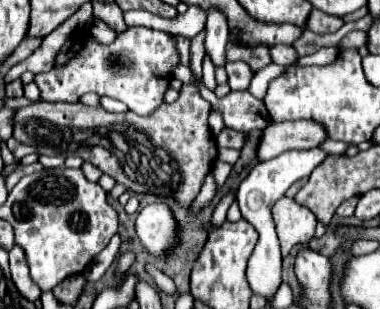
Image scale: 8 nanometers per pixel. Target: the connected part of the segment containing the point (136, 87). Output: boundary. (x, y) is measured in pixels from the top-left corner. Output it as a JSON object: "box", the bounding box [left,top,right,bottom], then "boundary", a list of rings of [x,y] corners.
{"box":[35,26,179,116],"boundary":[[[131,26],[127,32],[117,34],[117,40],[109,46],[95,42],[91,36],[81,38],[81,52],[63,68],[43,72],[35,76],[35,84],[41,90],[45,102],[69,102],[75,104],[83,94],[97,92],[129,106],[135,114],[147,116],[163,104],[163,94],[169,88],[173,68],[179,64],[175,40],[167,32]]]}

